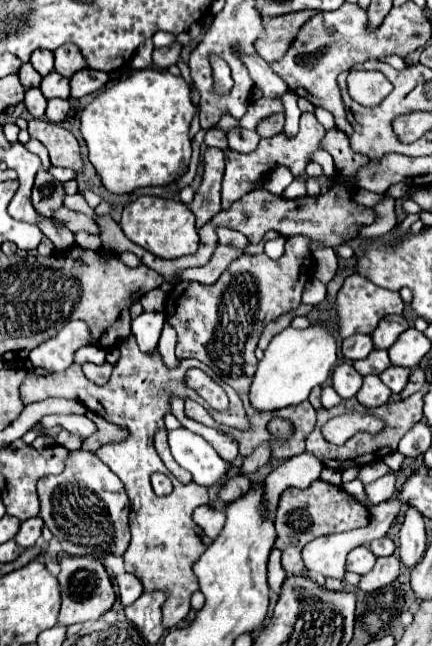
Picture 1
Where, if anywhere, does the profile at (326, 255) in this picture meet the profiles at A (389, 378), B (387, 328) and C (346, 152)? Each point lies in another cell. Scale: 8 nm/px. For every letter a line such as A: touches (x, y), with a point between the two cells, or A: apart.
A: apart
B: apart
C: touches (324, 246)

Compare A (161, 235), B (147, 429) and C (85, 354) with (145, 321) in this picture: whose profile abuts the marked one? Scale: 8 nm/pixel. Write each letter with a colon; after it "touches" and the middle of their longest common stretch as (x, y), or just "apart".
A: apart
B: touches (139, 347)
C: apart

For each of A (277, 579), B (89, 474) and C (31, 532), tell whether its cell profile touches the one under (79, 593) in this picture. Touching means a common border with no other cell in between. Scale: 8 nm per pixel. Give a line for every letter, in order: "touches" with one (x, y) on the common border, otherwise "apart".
A: apart
B: touches (83, 555)
C: apart

